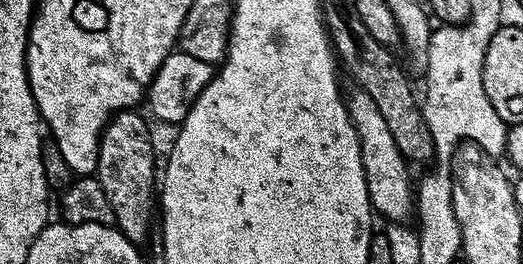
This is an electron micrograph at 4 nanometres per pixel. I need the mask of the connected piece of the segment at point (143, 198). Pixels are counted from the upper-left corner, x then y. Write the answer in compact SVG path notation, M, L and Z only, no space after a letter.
M139 111L117 112L104 127L100 136L98 166L95 177L102 186L112 212L115 227L132 244L143 245L150 232L152 210L156 208L156 185L158 164L154 160L154 142L148 124L139 116Z

